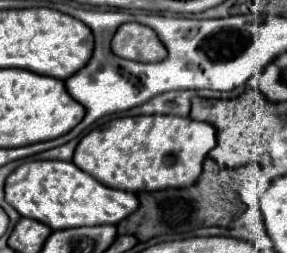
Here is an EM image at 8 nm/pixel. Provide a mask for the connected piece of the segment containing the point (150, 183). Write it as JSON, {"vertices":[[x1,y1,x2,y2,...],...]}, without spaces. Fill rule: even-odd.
{"vertices":[[125,116,107,122,101,128,93,128,81,138,75,148,73,162,101,184,127,192,157,192,167,188,193,186,201,174,201,164,211,148,215,148,215,128,207,122,197,122,179,116]]}

